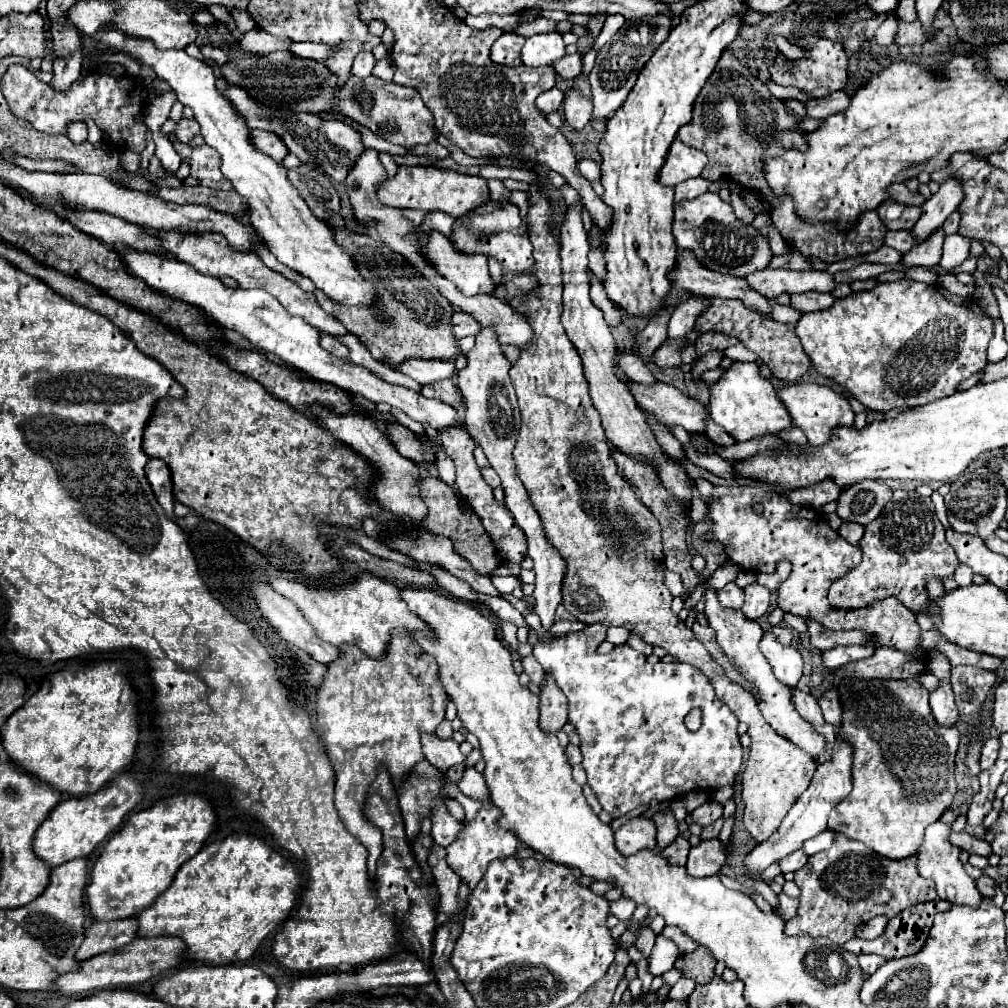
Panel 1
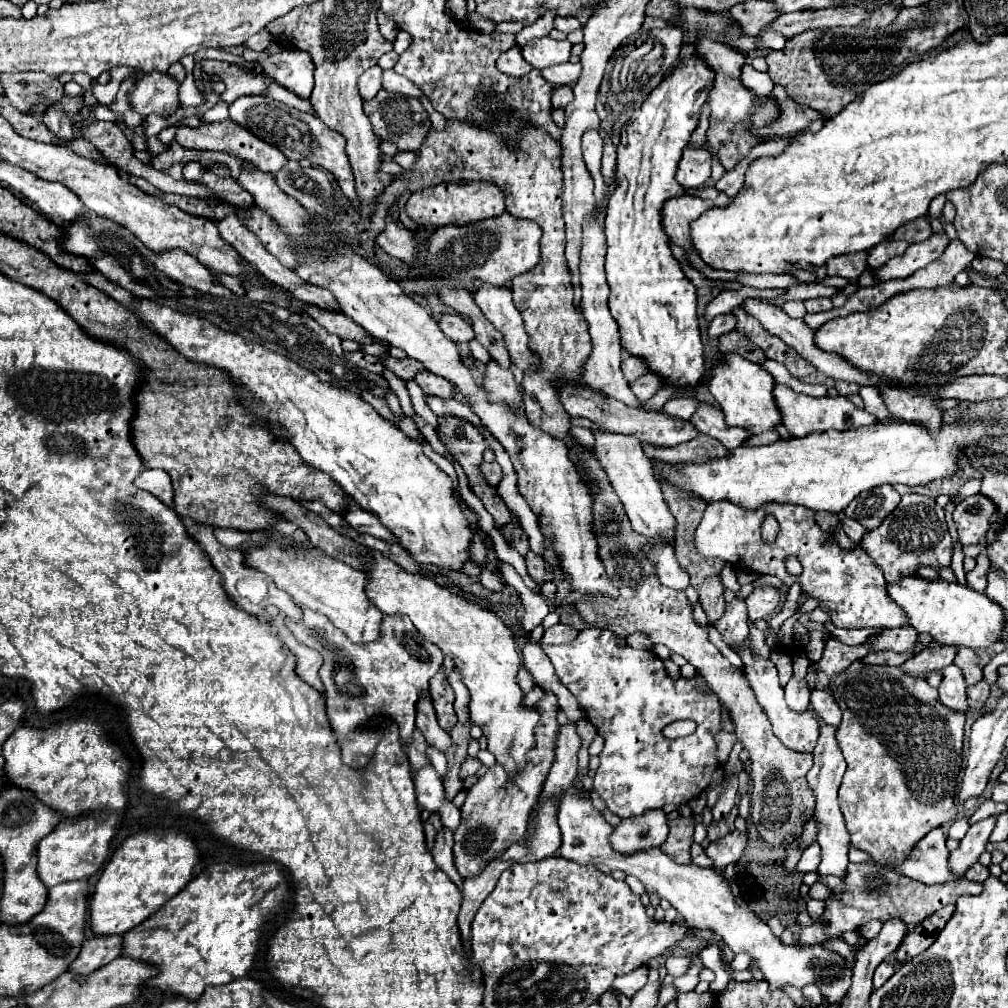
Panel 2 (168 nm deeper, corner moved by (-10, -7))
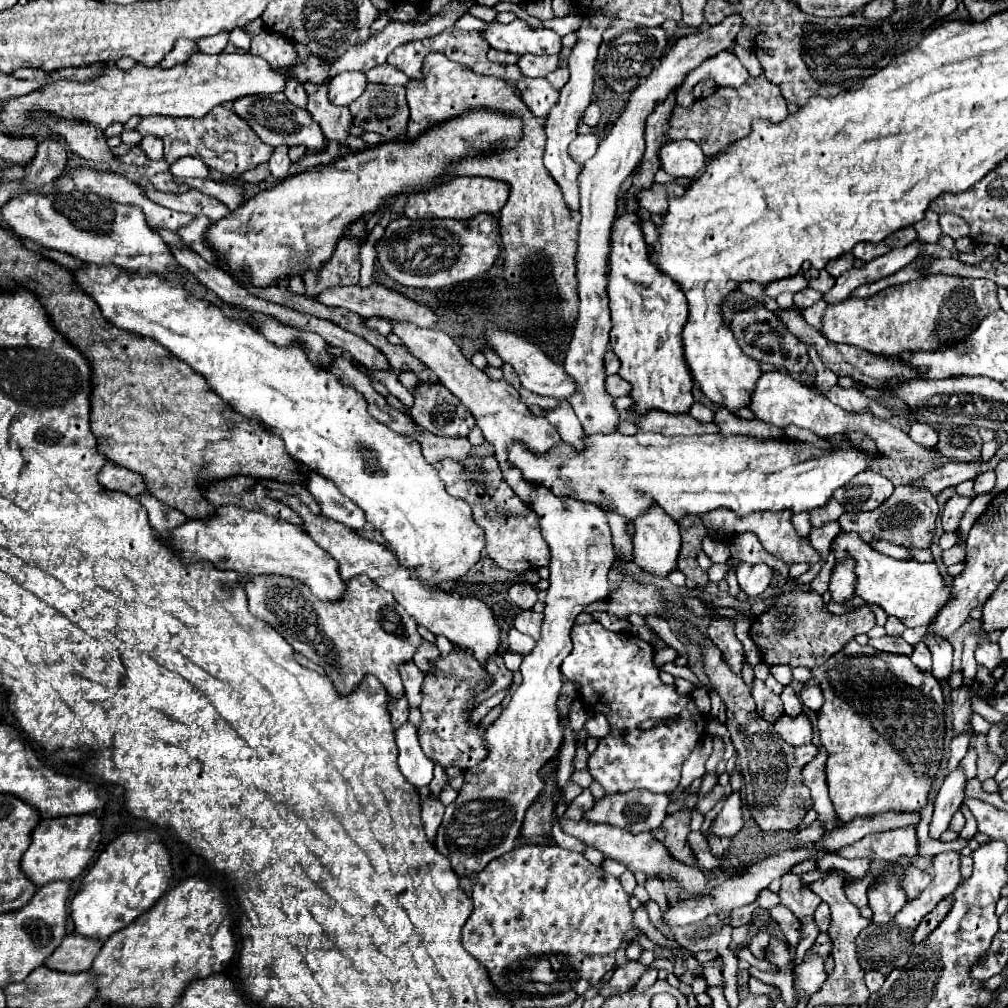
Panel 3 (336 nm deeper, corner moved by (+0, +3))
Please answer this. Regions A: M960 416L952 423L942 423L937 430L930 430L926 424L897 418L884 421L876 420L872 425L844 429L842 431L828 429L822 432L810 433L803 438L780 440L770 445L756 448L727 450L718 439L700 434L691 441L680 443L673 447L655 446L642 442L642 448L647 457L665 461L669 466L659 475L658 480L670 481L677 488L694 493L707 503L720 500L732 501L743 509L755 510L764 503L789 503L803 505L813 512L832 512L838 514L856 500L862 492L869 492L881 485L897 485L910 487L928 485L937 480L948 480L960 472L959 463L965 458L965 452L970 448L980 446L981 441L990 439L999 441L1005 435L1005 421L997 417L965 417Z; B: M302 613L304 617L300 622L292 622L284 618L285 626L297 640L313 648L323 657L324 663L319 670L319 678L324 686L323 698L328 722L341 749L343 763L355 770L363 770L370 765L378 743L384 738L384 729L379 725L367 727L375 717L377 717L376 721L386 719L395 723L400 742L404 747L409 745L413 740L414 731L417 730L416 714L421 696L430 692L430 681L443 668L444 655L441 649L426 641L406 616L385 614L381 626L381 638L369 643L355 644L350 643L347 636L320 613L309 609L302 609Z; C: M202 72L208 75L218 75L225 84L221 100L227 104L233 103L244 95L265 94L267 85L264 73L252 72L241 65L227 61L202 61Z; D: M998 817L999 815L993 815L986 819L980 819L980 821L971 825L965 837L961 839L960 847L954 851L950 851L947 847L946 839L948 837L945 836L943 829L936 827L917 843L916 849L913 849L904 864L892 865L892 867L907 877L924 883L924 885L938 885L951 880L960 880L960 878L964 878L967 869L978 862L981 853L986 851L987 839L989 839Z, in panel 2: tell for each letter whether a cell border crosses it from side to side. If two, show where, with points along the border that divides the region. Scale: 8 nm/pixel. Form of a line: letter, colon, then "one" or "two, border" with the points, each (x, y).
A: two, border (730, 450), (720, 458), (711, 458), (701, 464), (669, 465)
B: one
C: one
D: two, border (950, 851), (948, 857), (949, 868), (960, 877)

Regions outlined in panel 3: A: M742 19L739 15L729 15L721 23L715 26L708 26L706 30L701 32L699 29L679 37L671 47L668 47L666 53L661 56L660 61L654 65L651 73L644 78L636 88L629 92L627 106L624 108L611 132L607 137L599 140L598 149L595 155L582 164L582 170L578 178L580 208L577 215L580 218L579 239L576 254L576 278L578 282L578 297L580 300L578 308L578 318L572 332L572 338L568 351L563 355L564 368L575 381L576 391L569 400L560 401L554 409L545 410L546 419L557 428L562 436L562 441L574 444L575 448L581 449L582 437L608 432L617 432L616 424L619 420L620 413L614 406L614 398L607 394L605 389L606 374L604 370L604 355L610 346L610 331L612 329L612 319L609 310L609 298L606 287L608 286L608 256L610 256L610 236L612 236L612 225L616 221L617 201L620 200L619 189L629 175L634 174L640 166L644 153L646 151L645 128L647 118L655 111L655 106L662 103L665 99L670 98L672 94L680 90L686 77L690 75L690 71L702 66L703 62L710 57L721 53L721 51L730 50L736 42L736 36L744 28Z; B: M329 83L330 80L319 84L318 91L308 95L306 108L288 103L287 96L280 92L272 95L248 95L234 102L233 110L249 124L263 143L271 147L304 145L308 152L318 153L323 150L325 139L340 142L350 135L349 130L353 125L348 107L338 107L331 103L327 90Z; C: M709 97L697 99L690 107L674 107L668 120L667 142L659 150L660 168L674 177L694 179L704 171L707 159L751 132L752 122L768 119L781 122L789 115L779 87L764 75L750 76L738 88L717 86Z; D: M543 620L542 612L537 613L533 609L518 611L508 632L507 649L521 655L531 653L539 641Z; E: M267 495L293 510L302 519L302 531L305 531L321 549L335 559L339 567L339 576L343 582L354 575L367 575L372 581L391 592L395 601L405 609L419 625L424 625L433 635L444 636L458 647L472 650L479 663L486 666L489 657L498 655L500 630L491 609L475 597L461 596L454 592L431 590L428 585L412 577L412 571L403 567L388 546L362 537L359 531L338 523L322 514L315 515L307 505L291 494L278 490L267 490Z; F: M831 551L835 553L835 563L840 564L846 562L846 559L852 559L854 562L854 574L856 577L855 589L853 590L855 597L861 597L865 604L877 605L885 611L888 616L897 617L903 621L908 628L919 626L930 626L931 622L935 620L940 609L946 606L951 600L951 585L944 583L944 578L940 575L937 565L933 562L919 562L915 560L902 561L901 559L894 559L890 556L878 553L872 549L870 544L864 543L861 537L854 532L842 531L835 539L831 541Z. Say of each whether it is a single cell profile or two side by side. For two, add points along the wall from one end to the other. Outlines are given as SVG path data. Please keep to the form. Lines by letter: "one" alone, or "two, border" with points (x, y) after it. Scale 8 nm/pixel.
A: two, border (568, 400), (571, 409), (582, 426), (584, 435)
B: two, border (306, 108), (316, 123), (326, 138)
C: two, border (667, 140), (687, 138), (693, 141), (707, 158)
D: two, border (513, 626), (520, 632), (527, 634), (535, 642)
E: one
F: one

